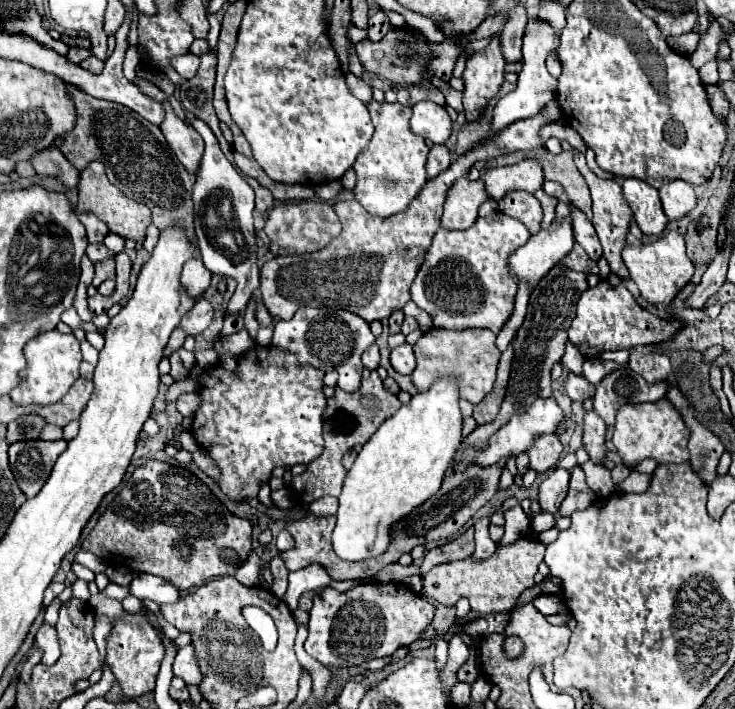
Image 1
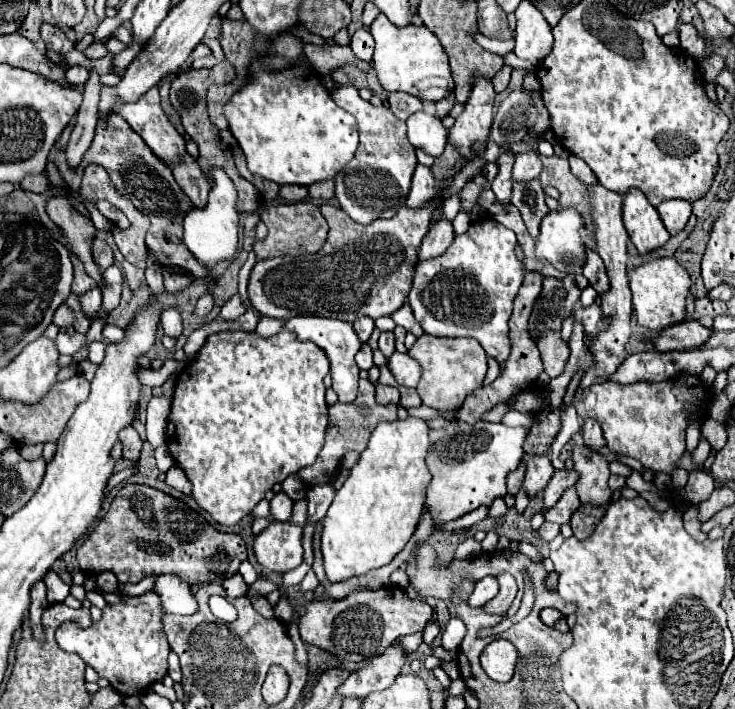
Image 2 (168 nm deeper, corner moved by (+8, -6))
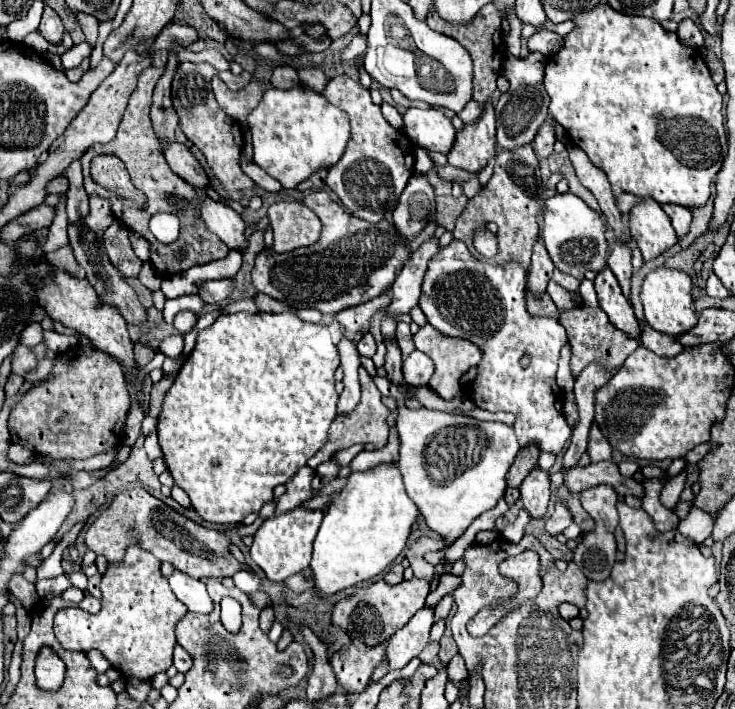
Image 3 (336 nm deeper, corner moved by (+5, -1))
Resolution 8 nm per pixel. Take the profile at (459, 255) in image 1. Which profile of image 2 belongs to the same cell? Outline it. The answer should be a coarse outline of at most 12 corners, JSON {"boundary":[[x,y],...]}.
{"boundary":[[478,218],[420,260],[424,332],[476,338],[502,366],[524,280],[516,234]]}

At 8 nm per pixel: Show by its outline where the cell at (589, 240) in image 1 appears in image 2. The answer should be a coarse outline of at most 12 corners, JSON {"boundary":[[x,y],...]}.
{"boundary":[[586,250],[582,274],[602,294],[608,290],[604,262],[594,250]]}

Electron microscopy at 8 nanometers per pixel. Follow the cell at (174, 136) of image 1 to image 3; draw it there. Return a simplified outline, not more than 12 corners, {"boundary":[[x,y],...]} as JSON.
{"boundary":[[197,189],[205,225],[235,251],[245,251],[243,219]]}

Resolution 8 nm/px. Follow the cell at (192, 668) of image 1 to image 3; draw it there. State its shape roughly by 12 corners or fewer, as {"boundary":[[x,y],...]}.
{"boundary":[[181,645],[173,655],[179,673],[187,673],[193,657]]}

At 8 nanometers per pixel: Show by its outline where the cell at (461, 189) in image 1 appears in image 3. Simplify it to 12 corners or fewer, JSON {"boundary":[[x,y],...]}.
{"boundary":[[425,241],[391,285],[381,333],[395,341],[395,317],[419,305],[427,261],[439,251]]}

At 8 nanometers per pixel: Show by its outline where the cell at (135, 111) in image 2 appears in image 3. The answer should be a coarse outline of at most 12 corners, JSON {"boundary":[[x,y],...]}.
{"boundary":[[185,145],[165,149],[171,171],[195,189],[211,185],[207,173]]}

